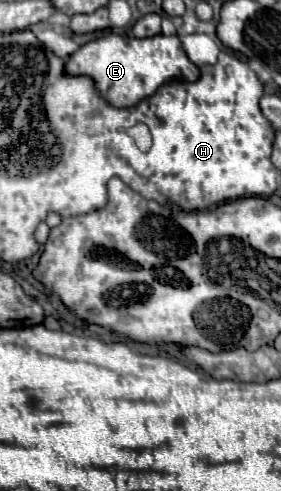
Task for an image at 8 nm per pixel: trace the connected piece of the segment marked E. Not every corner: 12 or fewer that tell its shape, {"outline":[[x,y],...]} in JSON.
{"outline":[[106,34],[66,58],[116,108],[200,72],[178,36]]}

